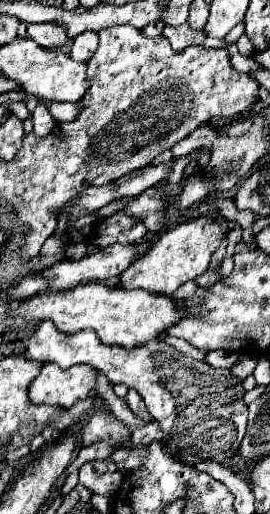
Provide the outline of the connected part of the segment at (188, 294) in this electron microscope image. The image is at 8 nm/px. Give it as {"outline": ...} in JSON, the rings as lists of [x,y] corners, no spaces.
{"outline":[[[186,282],[184,286],[180,286],[180,290],[176,294],[172,294],[172,298],[176,298],[178,302],[184,302],[186,298],[190,300],[196,294],[196,282]]]}

